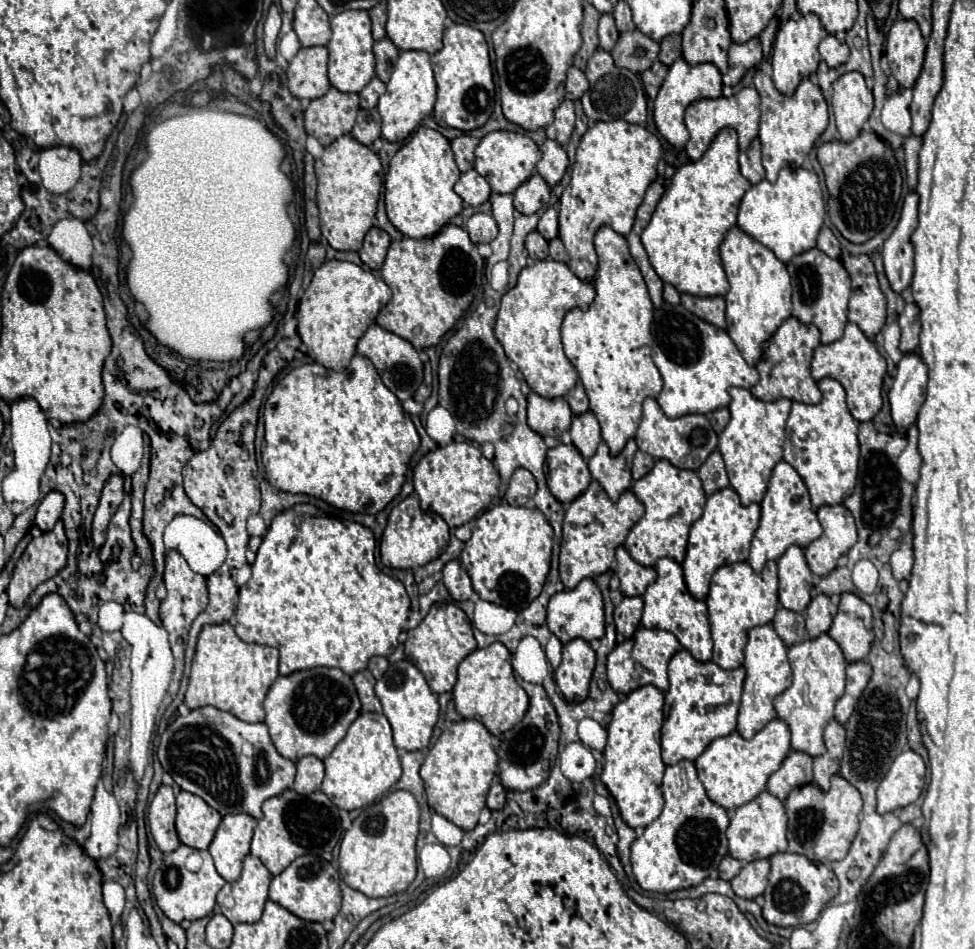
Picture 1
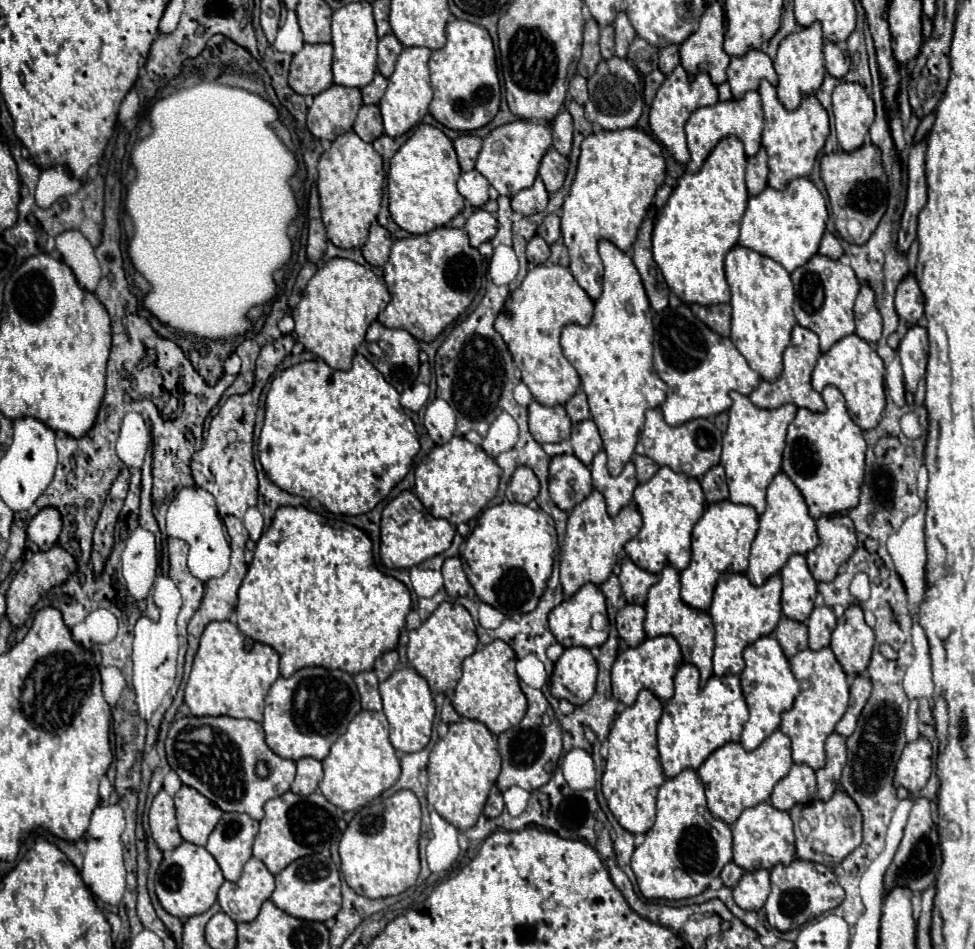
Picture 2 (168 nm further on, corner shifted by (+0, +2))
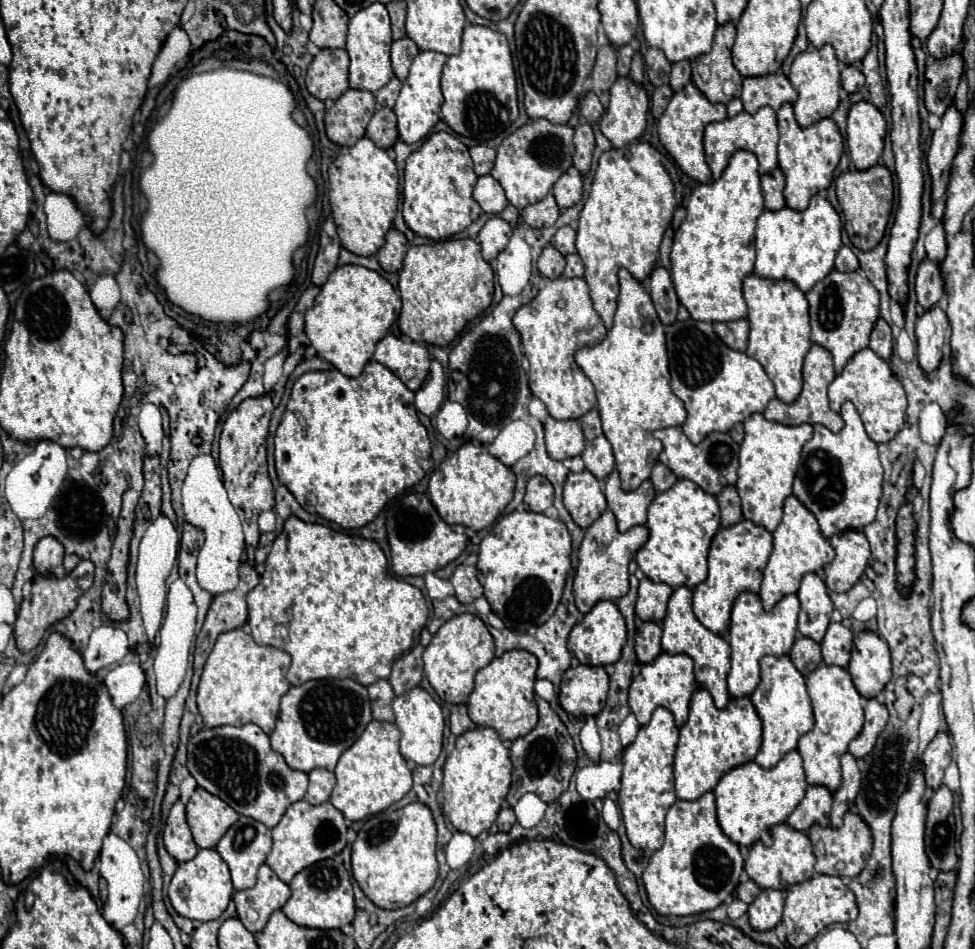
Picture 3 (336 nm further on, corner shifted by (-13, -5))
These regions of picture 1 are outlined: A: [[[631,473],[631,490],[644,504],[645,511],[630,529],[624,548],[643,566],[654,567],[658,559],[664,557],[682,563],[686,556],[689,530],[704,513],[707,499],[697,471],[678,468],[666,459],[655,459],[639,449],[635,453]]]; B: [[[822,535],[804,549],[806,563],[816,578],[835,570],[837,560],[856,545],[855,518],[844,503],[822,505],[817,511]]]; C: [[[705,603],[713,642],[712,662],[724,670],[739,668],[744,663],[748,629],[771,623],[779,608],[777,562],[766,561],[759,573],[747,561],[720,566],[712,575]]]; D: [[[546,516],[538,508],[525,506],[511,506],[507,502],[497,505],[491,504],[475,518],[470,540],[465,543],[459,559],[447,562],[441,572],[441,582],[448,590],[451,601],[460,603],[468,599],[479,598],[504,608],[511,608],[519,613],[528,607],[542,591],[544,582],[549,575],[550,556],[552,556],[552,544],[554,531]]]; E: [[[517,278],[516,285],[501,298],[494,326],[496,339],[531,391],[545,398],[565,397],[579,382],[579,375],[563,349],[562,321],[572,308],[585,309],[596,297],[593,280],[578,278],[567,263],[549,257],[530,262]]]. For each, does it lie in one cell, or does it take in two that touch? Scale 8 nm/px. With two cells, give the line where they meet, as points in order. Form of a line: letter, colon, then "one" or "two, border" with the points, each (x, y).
A: two, border (655, 459), (653, 466), (641, 477), (633, 481)
B: one
C: one
D: two, border (459, 559), (459, 563), (469, 577), (475, 595)
E: one

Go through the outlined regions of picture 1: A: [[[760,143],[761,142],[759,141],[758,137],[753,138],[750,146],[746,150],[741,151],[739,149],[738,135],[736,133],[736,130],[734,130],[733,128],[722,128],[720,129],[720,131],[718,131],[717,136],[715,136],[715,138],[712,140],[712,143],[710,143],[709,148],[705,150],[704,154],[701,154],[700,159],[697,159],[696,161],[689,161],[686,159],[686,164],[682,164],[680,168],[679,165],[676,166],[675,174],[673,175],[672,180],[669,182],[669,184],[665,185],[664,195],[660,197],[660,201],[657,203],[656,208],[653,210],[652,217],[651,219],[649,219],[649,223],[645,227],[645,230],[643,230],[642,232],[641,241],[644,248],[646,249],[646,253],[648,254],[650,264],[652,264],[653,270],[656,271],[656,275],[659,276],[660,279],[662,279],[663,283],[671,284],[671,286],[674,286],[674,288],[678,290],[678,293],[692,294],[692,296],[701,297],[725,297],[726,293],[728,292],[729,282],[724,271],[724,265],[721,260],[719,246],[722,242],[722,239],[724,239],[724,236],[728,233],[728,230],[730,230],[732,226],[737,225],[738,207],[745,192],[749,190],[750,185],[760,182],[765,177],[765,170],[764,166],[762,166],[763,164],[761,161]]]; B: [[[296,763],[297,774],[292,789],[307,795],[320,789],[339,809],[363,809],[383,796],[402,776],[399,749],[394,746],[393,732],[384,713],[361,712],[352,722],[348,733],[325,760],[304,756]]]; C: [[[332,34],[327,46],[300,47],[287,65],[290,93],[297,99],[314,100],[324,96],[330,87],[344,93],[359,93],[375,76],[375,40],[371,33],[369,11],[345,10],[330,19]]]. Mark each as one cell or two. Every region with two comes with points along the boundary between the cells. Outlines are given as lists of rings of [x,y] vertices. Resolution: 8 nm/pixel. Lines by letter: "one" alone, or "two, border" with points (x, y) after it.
A: two, border (740, 150), (738, 152), (738, 166), (740, 172), (750, 184)
B: two, border (322, 760), (324, 774), (319, 788)
C: two, border (327, 46), (326, 73), (327, 80), (331, 86)

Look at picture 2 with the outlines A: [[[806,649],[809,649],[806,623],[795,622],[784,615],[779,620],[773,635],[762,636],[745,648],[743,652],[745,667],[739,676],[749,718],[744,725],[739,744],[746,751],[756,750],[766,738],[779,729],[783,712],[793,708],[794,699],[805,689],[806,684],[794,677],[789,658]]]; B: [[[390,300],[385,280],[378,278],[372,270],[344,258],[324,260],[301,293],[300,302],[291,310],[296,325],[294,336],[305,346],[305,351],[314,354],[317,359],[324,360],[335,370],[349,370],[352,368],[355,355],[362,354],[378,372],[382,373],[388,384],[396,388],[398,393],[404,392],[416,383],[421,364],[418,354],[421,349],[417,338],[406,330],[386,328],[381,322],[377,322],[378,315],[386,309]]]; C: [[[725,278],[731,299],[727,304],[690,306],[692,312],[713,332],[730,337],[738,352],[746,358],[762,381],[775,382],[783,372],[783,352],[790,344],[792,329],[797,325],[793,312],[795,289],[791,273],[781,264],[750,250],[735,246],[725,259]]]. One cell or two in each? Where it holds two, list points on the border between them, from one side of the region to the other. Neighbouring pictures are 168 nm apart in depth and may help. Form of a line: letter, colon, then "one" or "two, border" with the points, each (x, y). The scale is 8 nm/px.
A: two, border (773, 635), (783, 654), (788, 659)
B: two, border (376, 321), (365, 331), (363, 340), (357, 347), (357, 353)
C: two, border (729, 302), (731, 307), (730, 336)

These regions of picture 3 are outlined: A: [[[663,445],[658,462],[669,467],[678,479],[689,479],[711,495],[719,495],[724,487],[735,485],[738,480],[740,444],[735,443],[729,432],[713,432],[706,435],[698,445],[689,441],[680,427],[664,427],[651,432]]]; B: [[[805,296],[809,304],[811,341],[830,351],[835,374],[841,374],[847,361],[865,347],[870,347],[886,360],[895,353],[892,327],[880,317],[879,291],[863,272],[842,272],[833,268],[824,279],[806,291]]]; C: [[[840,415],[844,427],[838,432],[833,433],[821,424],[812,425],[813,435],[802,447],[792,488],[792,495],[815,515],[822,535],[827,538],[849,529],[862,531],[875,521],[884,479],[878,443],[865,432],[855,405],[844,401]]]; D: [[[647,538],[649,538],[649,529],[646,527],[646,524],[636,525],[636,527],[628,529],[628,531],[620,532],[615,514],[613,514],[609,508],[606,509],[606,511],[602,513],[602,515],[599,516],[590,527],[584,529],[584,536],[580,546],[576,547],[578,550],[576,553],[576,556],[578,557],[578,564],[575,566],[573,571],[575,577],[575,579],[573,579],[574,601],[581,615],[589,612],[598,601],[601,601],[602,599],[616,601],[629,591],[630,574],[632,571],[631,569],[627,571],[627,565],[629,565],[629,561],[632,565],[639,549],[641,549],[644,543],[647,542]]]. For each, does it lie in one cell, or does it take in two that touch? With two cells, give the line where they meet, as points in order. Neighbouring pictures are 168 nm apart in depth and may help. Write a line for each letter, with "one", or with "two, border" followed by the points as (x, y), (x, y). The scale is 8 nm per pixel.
A: one
B: two, border (879, 315), (872, 326), (868, 346)
C: one
D: one

